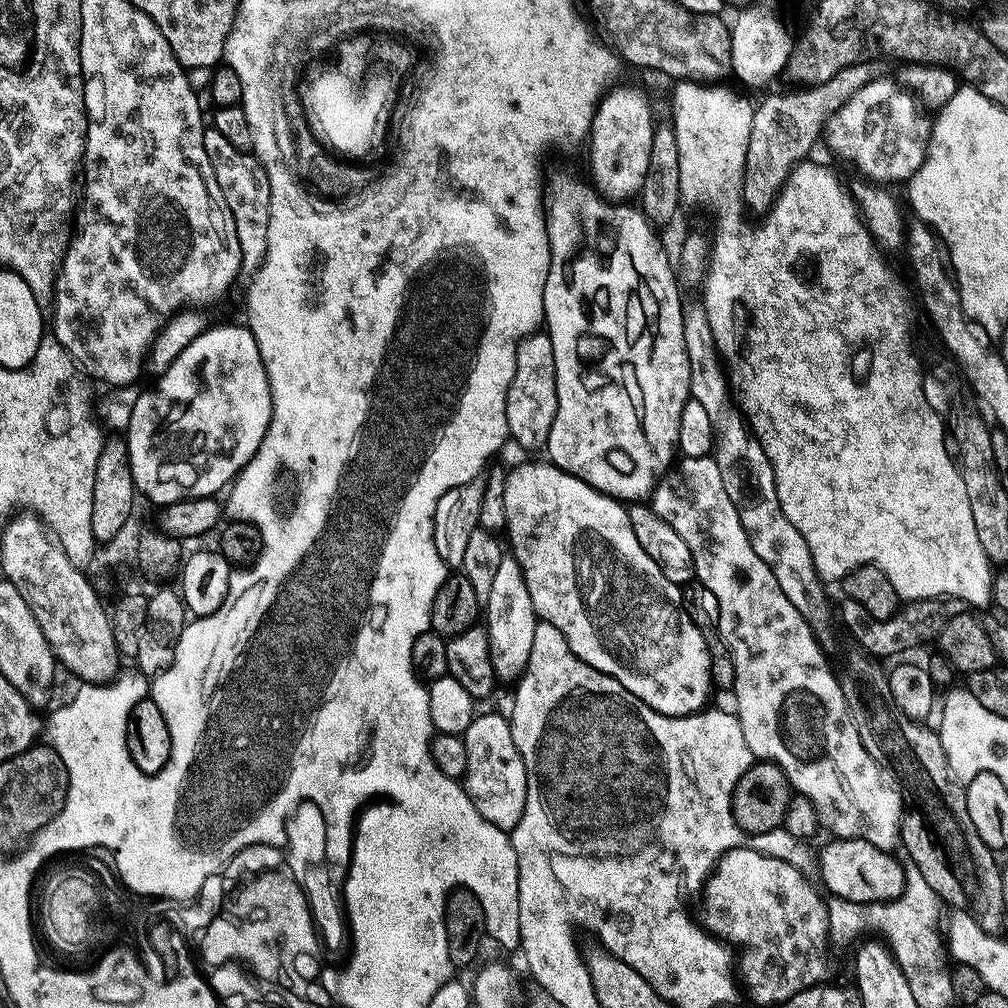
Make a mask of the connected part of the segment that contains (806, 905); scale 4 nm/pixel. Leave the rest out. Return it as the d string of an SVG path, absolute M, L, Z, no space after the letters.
M741 846L725 852L702 885L698 923L717 940L733 949L740 948L738 980L756 1004L778 1006L794 998L794 994L815 988L831 977L828 976L832 972L828 965L828 905L825 898L820 897L821 889L796 868L799 867L793 861L768 856L751 846Z

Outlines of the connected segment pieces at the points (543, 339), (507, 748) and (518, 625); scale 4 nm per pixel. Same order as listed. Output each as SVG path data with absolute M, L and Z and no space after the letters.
M537 330L516 347L516 369L506 394L506 422L511 440L534 454L543 449L550 438L550 426L554 426L554 414L558 410L558 386L554 368L554 342L547 331Z
M484 712L481 716L478 714L472 716L470 726L464 733L464 745L466 746L466 770L462 777L462 783L468 796L474 802L474 806L478 810L478 814L482 814L482 818L489 820L494 826L498 826L503 832L511 833L513 828L518 826L518 822L522 818L522 810L526 810L526 766L522 762L522 754L518 754L518 746L514 746L514 734L512 733L512 725L507 715L499 716L496 712Z
M505 554L502 562L498 564L490 598L482 608L482 620L486 625L490 658L497 681L519 681L526 670L526 662L530 662L530 646L534 642L538 617L534 610L534 602L530 602L530 590L526 590L524 572L520 569L520 563L511 554Z

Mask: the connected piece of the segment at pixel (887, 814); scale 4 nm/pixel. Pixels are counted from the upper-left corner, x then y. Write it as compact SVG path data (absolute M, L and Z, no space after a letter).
M712 456L683 457L660 477L652 491L650 507L662 522L670 522L670 526L678 530L682 542L690 546L695 579L701 580L705 590L716 599L714 611L720 636L734 662L734 686L731 689L736 695L734 714L740 719L742 734L748 736L746 746L750 746L753 757L760 762L778 765L792 785L793 793L810 798L816 817L832 824L833 837L839 832L848 832L845 840L865 840L883 852L892 852L900 844L902 797L891 783L888 785L884 781L885 769L881 761L875 760L866 746L862 746L862 738L858 738L839 679L820 649L821 641L806 618L794 610L790 598L782 594L782 586L778 586L770 566L754 554L754 546L750 546L750 538L746 538L746 530L742 530L738 509L726 495L726 486L722 486L718 462Z

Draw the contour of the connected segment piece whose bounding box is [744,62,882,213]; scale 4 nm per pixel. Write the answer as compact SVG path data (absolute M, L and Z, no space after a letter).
M876 62L846 66L830 82L801 87L796 92L768 96L755 105L750 134L744 146L744 202L749 209L763 213L775 203L792 169L809 155L821 139L829 116L843 106L862 86L881 79L881 65Z

